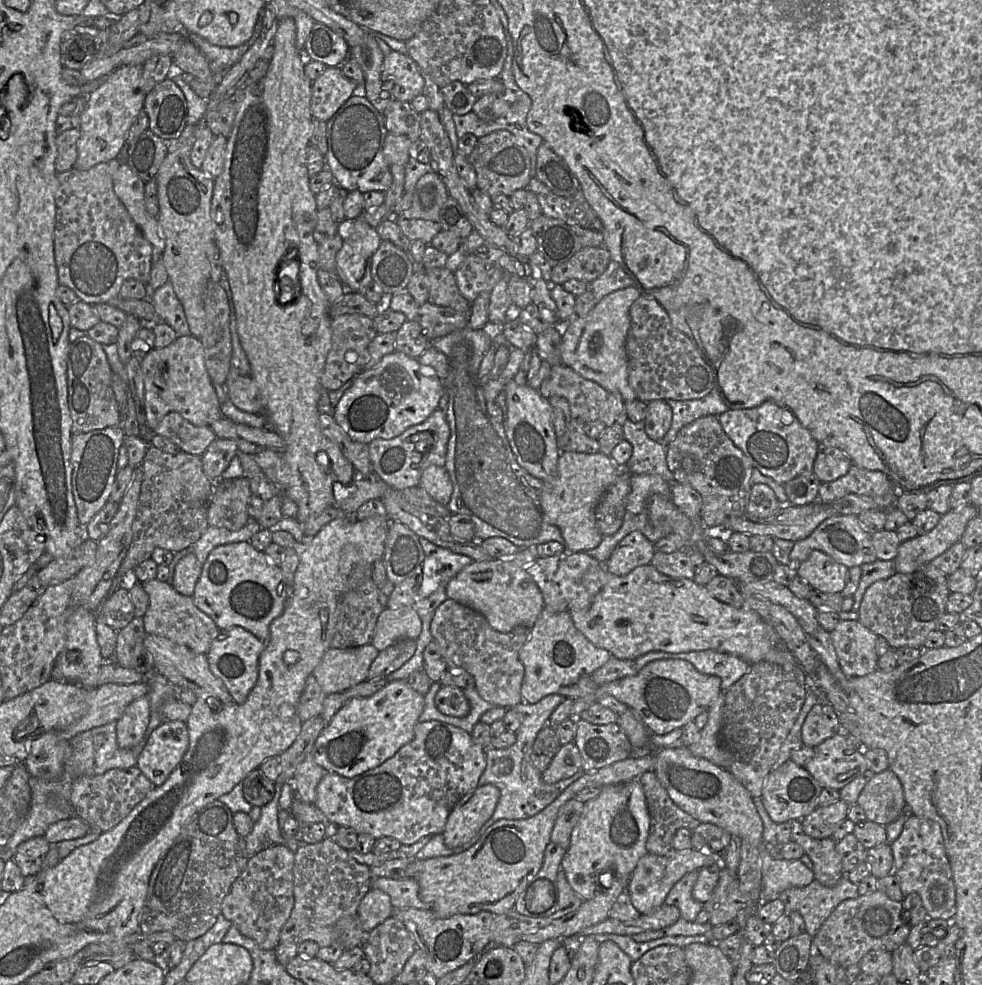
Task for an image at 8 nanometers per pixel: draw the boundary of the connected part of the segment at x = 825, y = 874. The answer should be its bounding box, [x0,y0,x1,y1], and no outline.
[791,820,844,887]

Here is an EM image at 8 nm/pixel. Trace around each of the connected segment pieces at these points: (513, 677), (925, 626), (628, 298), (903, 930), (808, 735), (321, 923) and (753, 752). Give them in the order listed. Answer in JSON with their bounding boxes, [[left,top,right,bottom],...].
[[430,599,529,709],[859,563,949,650],[560,286,641,401],[813,891,911,968],[802,702,840,747],[279,838,371,947],[718,661,806,799]]

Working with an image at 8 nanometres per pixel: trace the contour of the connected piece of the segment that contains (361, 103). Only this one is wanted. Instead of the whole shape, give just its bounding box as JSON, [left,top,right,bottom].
[325,94,393,194]

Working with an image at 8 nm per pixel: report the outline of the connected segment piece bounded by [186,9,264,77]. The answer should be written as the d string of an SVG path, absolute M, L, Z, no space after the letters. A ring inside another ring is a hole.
M262 9L258 15L251 38L240 46L221 47L213 45L201 36L191 32L187 32L186 38L198 47L199 51L209 62L214 75L219 77L238 62L254 42L261 36L263 12L264 9Z

